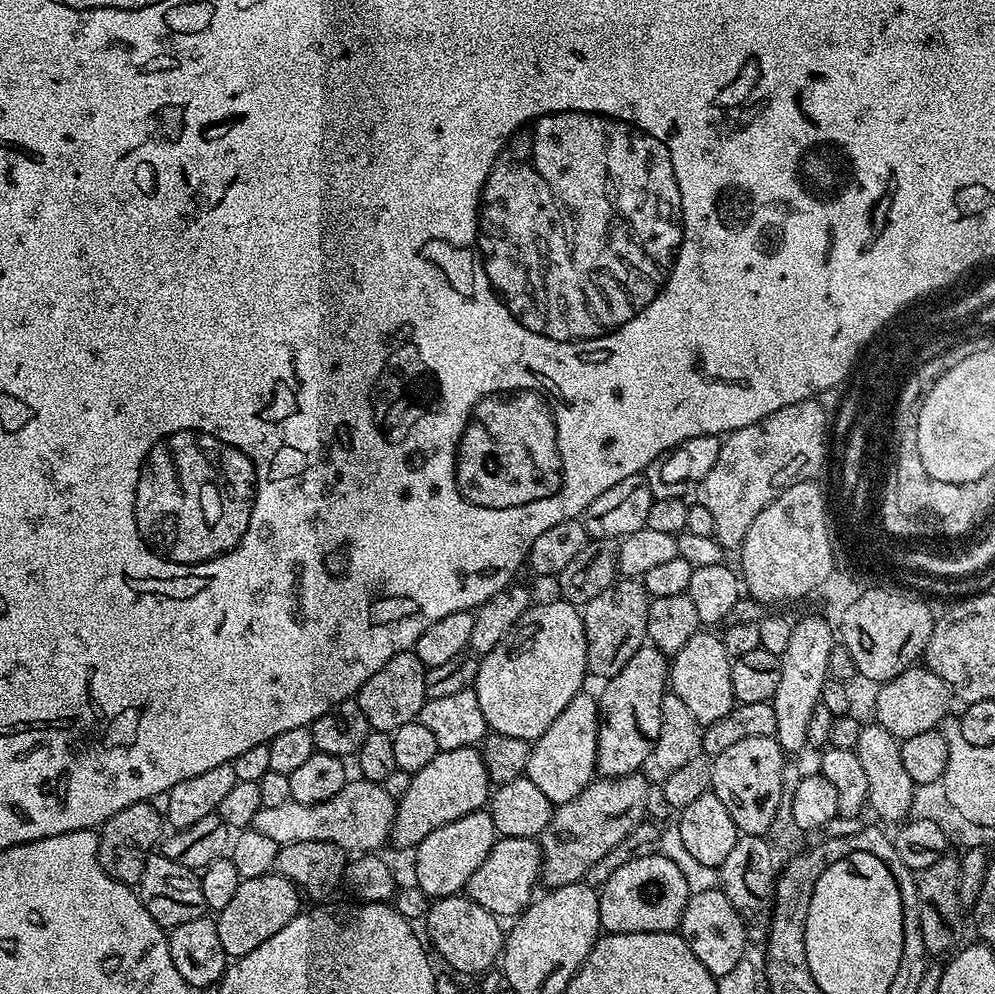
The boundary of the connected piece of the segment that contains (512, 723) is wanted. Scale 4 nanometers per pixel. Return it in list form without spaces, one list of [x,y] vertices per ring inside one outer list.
[[[567,600],[533,603],[516,625],[480,660],[474,691],[489,729],[535,742],[546,726],[570,706],[589,675],[581,609]]]

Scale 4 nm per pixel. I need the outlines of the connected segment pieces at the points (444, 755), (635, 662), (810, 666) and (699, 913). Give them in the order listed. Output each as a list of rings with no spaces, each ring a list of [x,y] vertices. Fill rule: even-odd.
[[[479,747],[459,748],[458,750],[446,750],[440,752],[422,770],[413,775],[410,787],[406,794],[396,805],[396,817],[392,823],[391,843],[400,848],[415,849],[416,845],[422,843],[426,834],[434,834],[438,826],[446,826],[446,822],[454,822],[458,818],[466,818],[466,814],[481,811],[490,800],[490,781],[488,771],[484,765],[484,757]]]
[[[651,646],[640,648],[614,674],[612,679],[603,685],[604,693],[599,693],[600,706],[600,733],[598,734],[598,750],[596,751],[596,771],[601,777],[623,777],[641,771],[640,764],[649,763],[653,755],[653,741],[659,736],[659,727],[662,726],[662,702],[666,693],[666,685],[670,680],[670,660],[664,653]]]
[[[804,616],[792,625],[790,643],[779,656],[782,662],[782,679],[778,682],[778,690],[770,701],[777,720],[776,741],[785,754],[800,752],[809,747],[806,725],[810,722],[810,714],[820,703],[822,686],[829,680],[828,663],[830,650],[834,643],[834,628],[820,616]]]
[[[719,887],[689,895],[678,935],[686,942],[686,946],[690,946],[690,950],[694,950],[694,958],[698,958],[698,962],[702,962],[702,966],[706,966],[706,970],[710,970],[714,977],[729,973],[740,960],[745,959],[744,947],[750,944],[738,910],[734,910],[730,898],[726,898]]]

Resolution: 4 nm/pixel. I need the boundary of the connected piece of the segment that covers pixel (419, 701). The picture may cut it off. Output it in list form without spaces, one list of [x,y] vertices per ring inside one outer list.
[[[409,650],[394,654],[382,670],[370,674],[366,682],[357,690],[354,697],[358,706],[362,706],[362,714],[366,714],[369,729],[374,732],[391,734],[398,726],[406,726],[406,722],[417,719],[428,699],[426,694],[426,674],[428,669],[416,657],[415,651]]]

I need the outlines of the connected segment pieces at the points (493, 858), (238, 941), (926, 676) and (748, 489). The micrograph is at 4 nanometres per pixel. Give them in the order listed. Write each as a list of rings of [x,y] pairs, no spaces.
[[[500,836],[495,846],[486,854],[482,866],[470,874],[470,882],[466,882],[463,895],[469,900],[478,902],[482,910],[490,910],[498,918],[515,918],[532,903],[536,883],[541,883],[543,858],[539,843],[533,838],[514,838]]]
[[[269,874],[241,880],[238,890],[234,890],[234,898],[215,917],[218,926],[218,939],[222,942],[222,950],[230,958],[245,956],[254,950],[254,946],[262,946],[270,934],[278,934],[286,922],[290,922],[302,911],[302,893],[294,882],[290,882],[279,874]]]
[[[913,666],[898,674],[893,680],[883,681],[876,692],[875,723],[881,724],[899,741],[914,738],[914,734],[926,734],[939,729],[944,717],[949,715],[950,687],[928,667]]]
[[[813,398],[782,406],[782,410],[723,437],[714,470],[699,481],[698,502],[713,515],[714,537],[724,549],[739,549],[754,518],[784,489],[804,480],[815,481],[823,470],[830,445],[830,412],[820,402]]]

